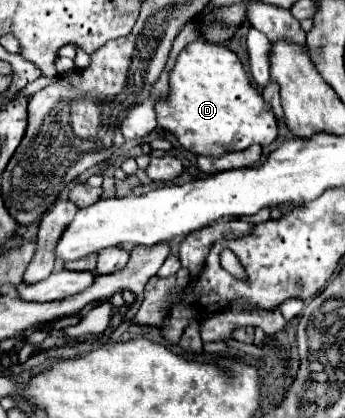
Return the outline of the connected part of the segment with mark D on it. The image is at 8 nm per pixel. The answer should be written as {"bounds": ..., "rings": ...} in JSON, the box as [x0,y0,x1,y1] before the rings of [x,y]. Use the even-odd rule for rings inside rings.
{"bounds":[154,38,278,156],"rings":[[[202,38],[186,44],[168,74],[168,86],[168,96],[154,104],[158,126],[174,134],[194,154],[222,156],[250,144],[268,146],[278,136],[272,108],[252,88],[238,56],[224,44],[204,42]]]}

